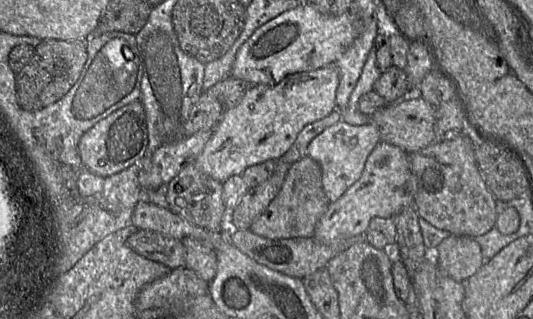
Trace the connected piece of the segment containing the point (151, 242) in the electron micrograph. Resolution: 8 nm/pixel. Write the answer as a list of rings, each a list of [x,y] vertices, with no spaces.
[[[135,230],[127,240],[139,255],[162,263],[171,270],[185,267],[185,248],[181,240],[153,230]]]

